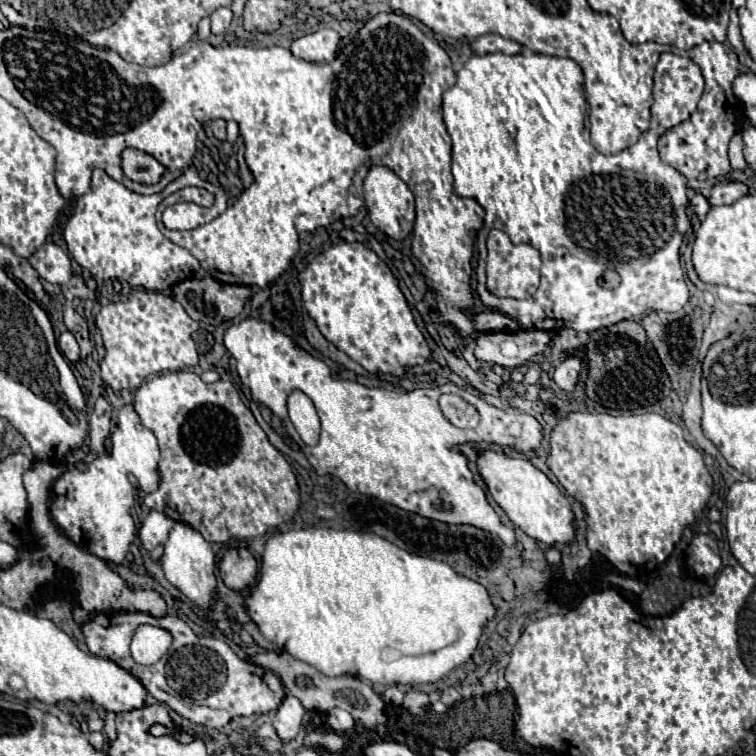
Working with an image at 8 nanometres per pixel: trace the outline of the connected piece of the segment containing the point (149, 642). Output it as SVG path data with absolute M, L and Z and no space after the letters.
M156 628L156 638L140 638L140 642L136 642L134 638L136 631L130 648L132 648L132 658L138 664L156 664L172 644L172 636L162 628Z

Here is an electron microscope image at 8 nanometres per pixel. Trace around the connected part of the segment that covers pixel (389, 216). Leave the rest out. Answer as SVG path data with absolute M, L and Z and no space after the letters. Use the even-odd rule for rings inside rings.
M384 166L370 168L364 180L364 200L366 200L370 222L386 236L394 240L404 240L414 230L414 218L416 218L414 216L414 194L392 170Z

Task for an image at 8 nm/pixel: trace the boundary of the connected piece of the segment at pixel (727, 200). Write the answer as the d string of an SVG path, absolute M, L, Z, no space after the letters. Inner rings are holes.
M724 182L724 184L712 186L708 202L712 206L716 206L716 204L732 204L732 202L736 202L738 198L742 198L746 194L748 194L746 184L742 184L742 182Z

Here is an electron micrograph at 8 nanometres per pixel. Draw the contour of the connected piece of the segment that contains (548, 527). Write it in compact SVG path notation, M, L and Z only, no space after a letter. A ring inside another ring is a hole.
M484 450L478 454L476 464L494 502L506 512L506 516L514 522L514 526L524 530L530 538L548 546L556 542L574 540L574 526L572 526L574 512L570 508L570 502L558 490L558 486L552 484L550 478L544 472L540 472L536 466L532 466L526 458Z

